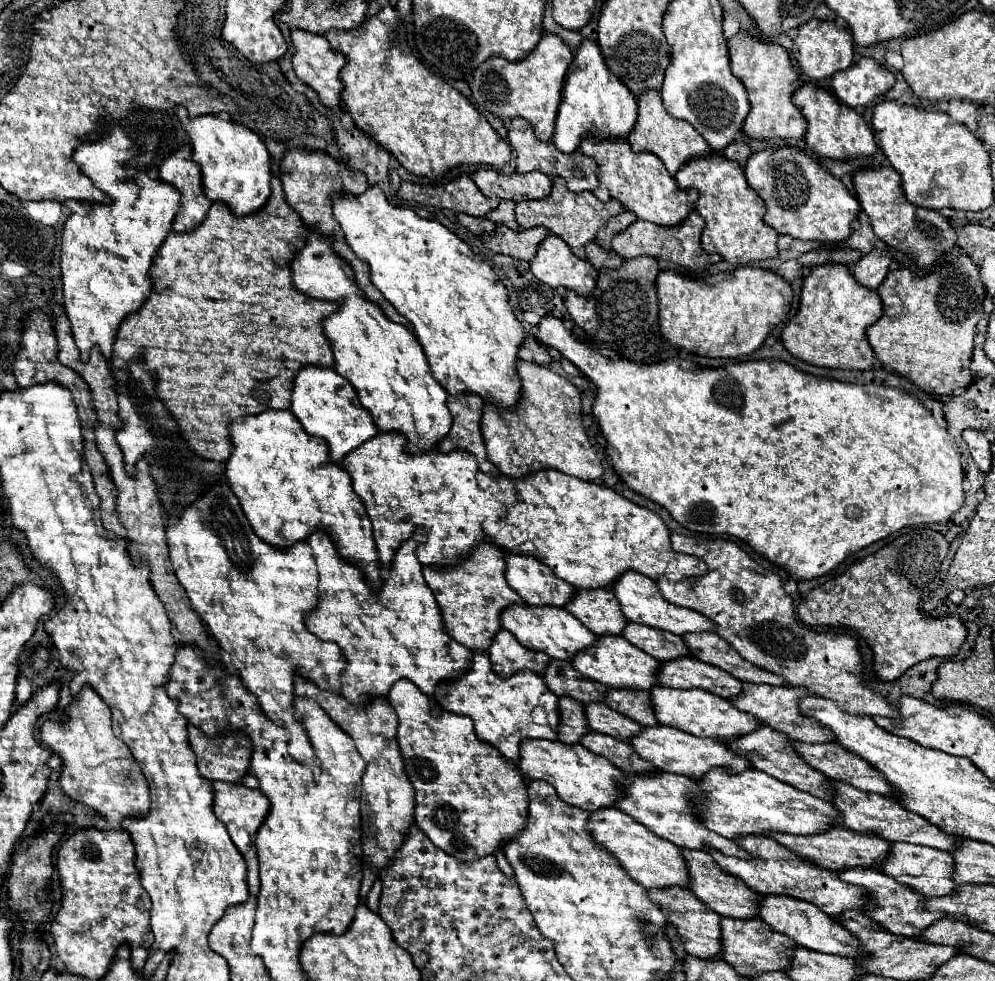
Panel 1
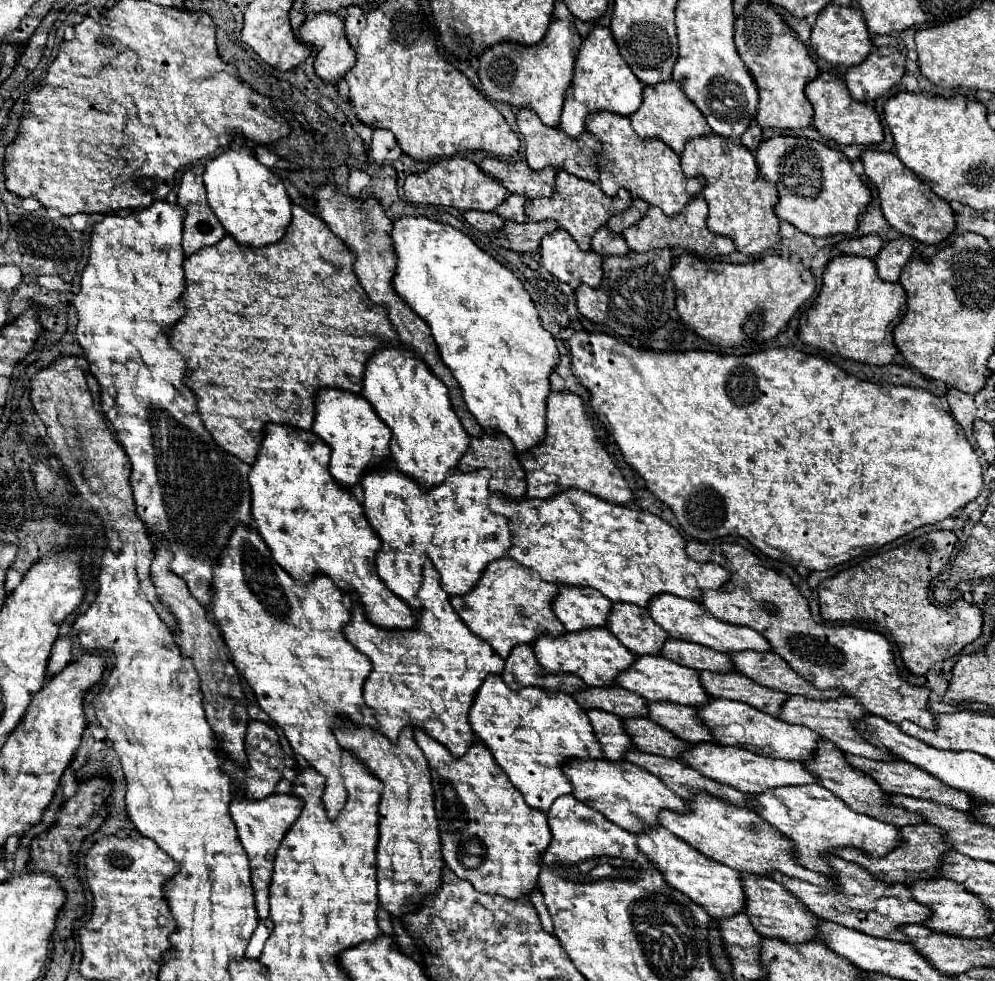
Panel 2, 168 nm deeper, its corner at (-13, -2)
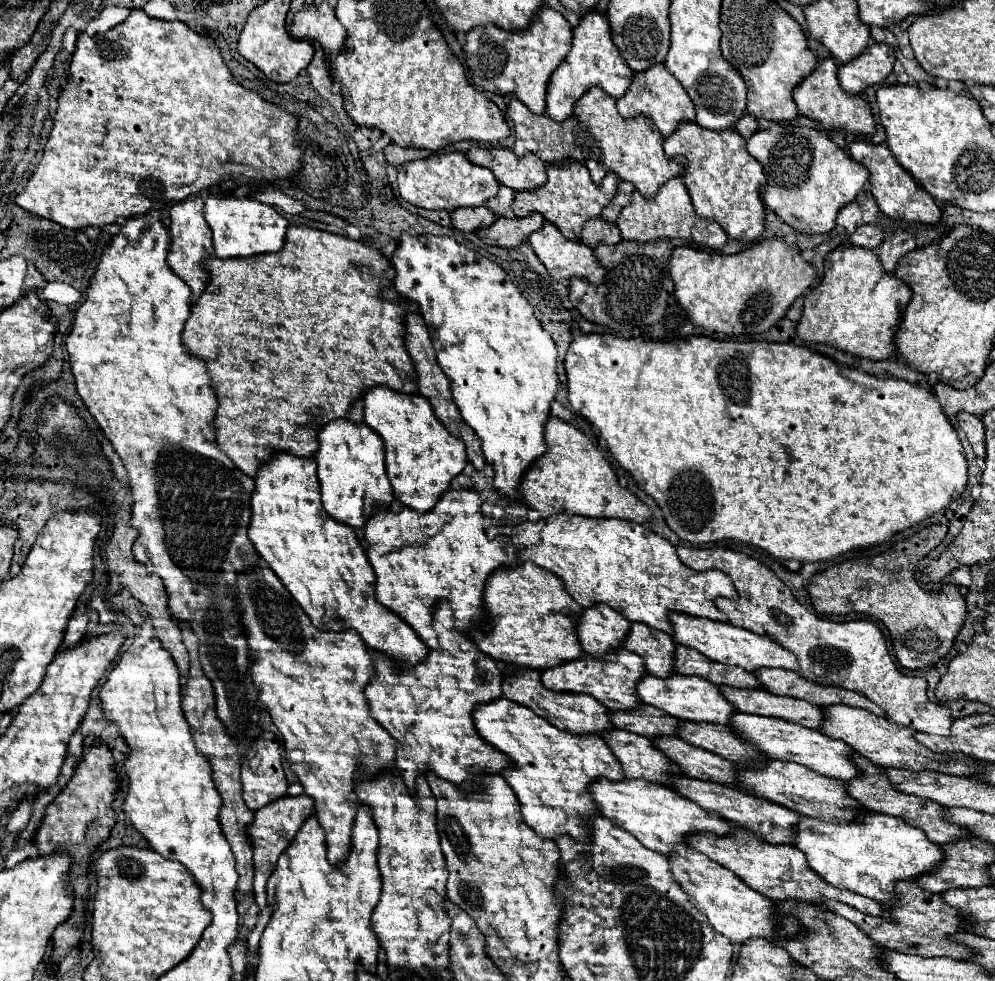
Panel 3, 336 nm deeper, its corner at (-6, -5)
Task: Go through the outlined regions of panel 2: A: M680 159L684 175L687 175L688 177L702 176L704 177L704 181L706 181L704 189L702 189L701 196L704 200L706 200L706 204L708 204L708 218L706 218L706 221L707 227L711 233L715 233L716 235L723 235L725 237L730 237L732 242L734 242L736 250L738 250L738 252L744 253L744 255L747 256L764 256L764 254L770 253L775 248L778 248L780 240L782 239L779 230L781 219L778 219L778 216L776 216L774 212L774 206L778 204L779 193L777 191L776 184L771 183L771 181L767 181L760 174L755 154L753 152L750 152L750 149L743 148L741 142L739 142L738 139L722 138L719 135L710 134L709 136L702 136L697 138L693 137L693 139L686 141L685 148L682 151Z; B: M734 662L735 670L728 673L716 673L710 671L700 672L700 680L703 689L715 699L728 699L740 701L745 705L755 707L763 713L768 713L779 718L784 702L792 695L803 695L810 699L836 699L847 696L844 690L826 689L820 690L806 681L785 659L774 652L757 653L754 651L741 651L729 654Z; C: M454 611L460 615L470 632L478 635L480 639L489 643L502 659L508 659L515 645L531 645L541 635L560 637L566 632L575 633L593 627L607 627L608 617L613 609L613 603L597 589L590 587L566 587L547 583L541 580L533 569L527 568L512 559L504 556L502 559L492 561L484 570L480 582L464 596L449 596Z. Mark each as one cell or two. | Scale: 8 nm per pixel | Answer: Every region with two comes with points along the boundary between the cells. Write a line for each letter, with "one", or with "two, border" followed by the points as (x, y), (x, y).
A: one
B: two, border (735, 670), (748, 676), (758, 684), (782, 690), (790, 696)
C: two, border (559, 586), (557, 595), (551, 604), (551, 609), (566, 631)

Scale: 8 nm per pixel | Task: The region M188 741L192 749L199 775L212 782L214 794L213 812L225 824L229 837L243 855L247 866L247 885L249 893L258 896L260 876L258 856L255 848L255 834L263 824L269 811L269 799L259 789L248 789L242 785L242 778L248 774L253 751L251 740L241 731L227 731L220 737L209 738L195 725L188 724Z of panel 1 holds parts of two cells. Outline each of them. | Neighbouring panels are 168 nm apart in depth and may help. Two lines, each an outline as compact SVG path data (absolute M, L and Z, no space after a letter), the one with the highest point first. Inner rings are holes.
M188 724L188 741L192 749L199 775L210 782L225 781L239 783L248 774L253 751L251 740L241 731L227 731L220 737L209 738L195 725Z
M225 781L212 782L214 794L213 812L215 817L225 824L229 837L237 849L243 855L247 866L247 885L249 893L258 896L260 889L260 876L258 869L258 856L255 848L255 834L258 827L263 824L269 811L269 799L259 791L259 789L248 789L239 783Z

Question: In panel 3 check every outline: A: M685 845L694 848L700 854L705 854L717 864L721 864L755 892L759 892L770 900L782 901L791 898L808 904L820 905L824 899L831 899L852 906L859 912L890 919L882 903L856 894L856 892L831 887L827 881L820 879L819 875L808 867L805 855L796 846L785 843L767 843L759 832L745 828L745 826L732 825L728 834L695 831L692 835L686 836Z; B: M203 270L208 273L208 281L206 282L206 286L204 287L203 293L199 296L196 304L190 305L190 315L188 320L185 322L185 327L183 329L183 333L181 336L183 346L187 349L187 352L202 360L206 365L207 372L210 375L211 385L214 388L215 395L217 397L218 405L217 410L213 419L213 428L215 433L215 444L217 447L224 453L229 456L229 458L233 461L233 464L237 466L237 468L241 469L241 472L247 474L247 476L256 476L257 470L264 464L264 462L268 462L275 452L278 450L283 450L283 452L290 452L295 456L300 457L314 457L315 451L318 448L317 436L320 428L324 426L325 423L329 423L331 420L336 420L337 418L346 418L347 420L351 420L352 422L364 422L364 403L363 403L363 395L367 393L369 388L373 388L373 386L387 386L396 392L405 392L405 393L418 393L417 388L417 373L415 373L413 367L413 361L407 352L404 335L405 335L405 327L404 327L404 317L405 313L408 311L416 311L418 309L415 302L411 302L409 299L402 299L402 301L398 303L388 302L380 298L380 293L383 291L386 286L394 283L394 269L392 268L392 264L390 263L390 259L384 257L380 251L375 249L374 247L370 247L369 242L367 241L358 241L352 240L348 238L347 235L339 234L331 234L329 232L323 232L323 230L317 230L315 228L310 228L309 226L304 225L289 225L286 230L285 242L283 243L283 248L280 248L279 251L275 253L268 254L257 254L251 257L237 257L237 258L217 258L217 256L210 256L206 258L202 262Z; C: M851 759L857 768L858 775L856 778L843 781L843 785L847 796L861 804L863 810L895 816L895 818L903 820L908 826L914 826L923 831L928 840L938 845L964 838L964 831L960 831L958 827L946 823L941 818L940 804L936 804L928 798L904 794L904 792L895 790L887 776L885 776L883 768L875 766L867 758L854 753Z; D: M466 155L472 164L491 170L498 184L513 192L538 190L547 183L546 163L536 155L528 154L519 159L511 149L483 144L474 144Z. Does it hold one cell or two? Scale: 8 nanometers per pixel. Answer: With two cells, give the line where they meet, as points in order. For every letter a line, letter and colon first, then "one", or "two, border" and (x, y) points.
A: one
B: one
C: one
D: one

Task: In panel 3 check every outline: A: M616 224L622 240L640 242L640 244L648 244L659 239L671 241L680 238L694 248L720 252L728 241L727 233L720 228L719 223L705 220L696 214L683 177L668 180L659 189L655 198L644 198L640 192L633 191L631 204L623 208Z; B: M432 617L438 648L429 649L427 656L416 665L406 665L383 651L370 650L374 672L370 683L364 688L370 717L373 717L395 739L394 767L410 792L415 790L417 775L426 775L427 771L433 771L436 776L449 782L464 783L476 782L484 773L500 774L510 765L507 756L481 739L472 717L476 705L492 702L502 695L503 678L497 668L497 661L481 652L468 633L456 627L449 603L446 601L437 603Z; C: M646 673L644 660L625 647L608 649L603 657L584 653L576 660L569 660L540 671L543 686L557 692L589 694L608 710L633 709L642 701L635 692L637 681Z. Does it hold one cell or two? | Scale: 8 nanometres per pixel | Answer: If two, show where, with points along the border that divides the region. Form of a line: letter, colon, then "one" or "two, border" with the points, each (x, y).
A: one
B: one
C: one

